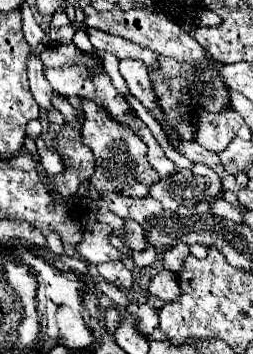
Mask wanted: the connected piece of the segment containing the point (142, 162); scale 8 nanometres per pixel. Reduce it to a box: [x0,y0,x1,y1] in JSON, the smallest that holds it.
[83,99,159,197]

